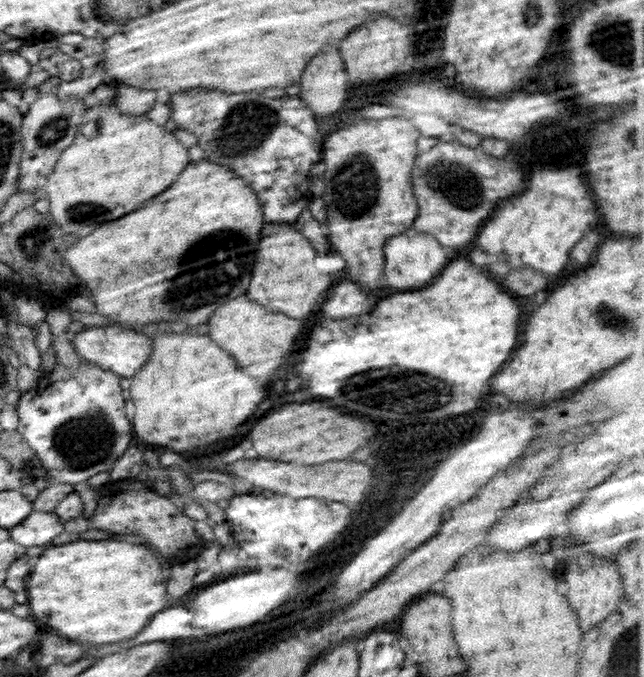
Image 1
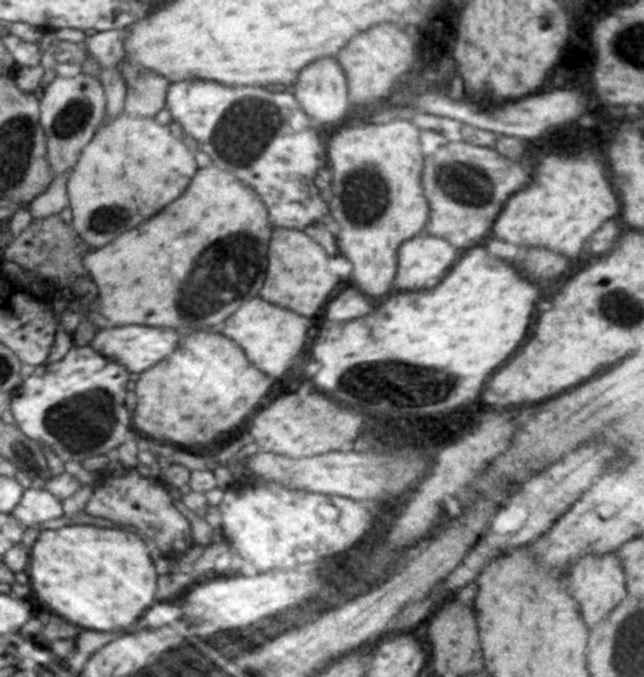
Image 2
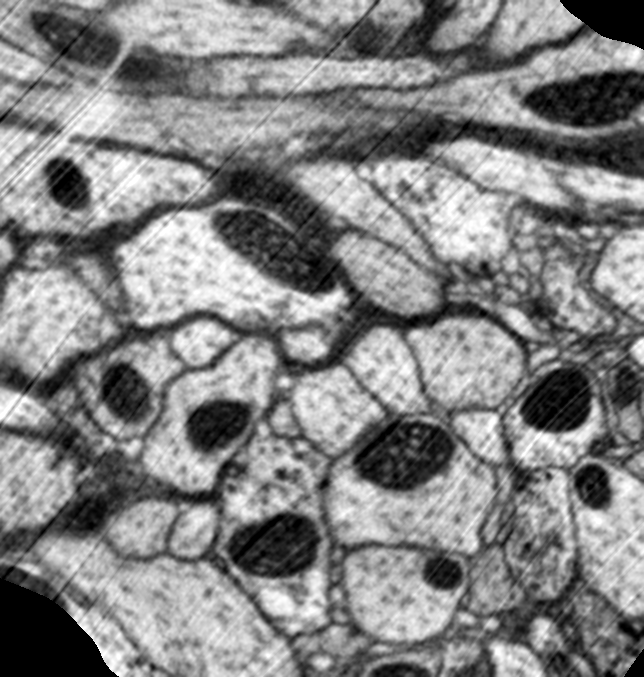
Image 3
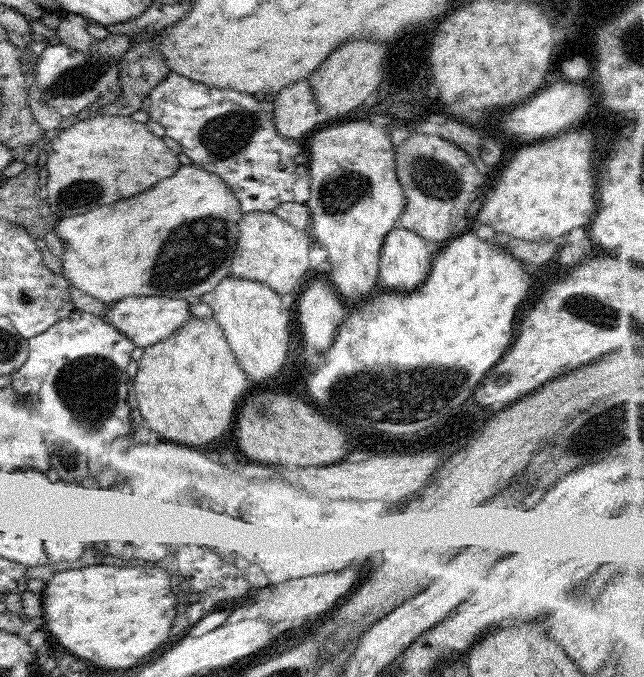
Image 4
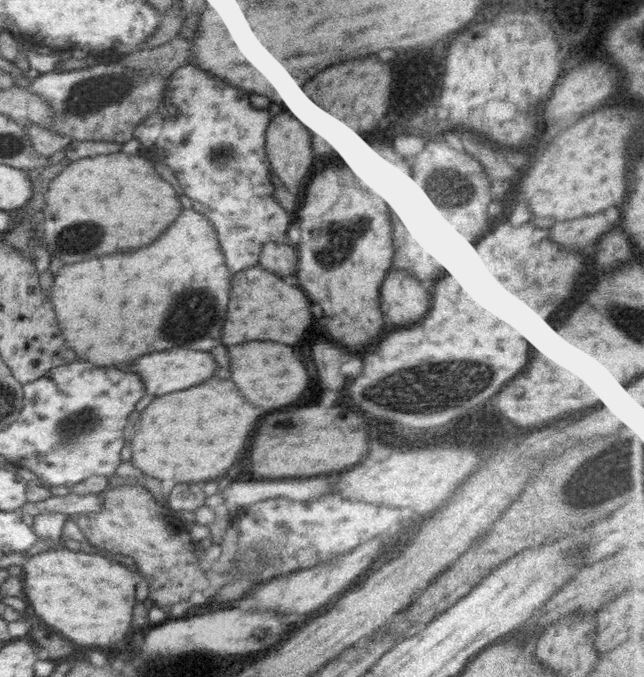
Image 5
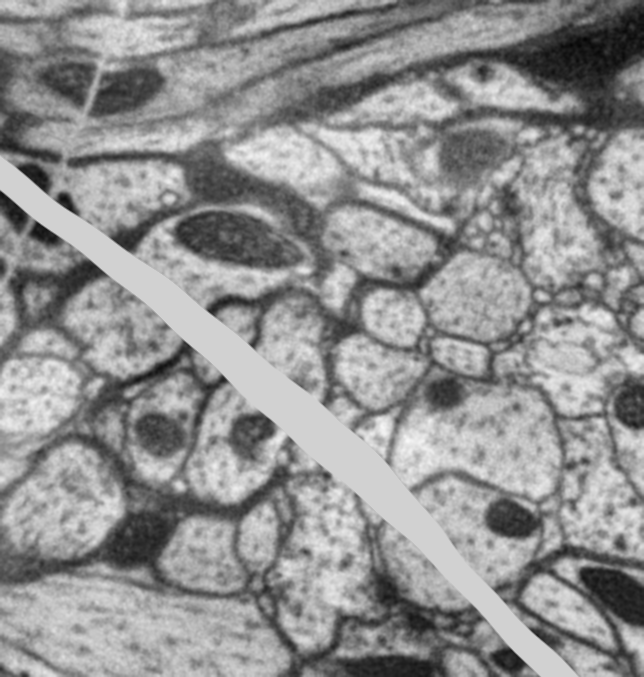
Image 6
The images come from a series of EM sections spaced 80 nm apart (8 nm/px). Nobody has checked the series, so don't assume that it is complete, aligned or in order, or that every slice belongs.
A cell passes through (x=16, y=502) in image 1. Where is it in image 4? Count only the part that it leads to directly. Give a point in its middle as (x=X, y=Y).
(x=22, y=545)

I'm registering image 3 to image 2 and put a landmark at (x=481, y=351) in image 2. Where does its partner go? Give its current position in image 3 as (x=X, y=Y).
(x=196, y=235)

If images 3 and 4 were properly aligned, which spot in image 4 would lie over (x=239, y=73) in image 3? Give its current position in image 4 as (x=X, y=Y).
(x=526, y=490)

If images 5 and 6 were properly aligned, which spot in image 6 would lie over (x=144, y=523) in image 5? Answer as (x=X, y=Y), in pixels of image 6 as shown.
(x=542, y=236)

